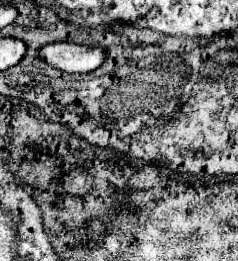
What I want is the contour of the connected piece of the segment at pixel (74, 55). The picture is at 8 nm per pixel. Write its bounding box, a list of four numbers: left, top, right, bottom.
[39,42,107,72]

